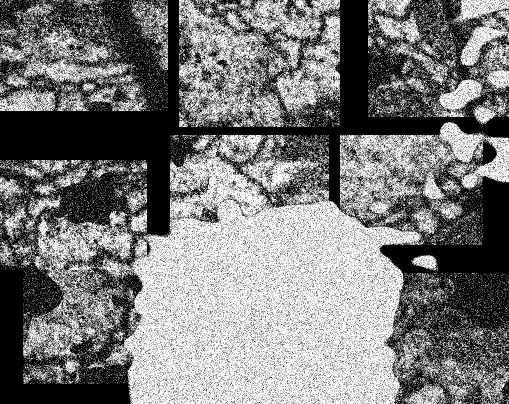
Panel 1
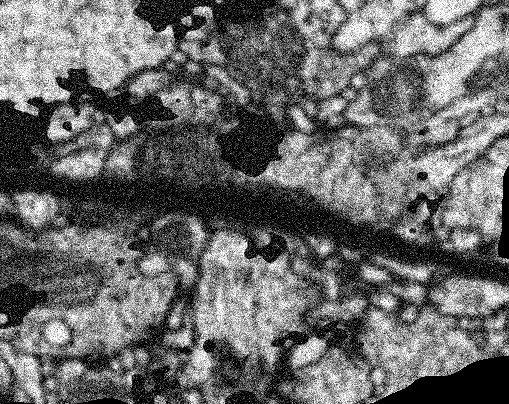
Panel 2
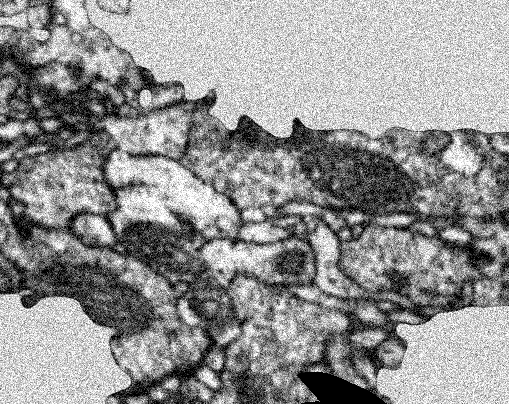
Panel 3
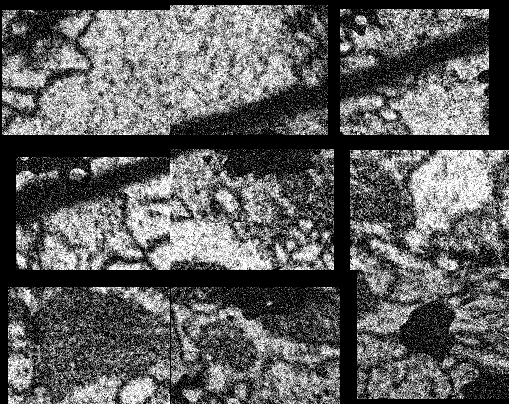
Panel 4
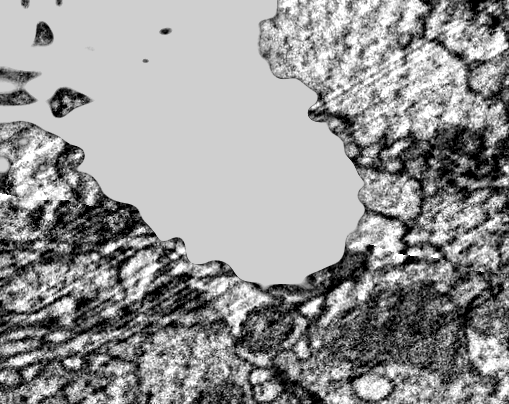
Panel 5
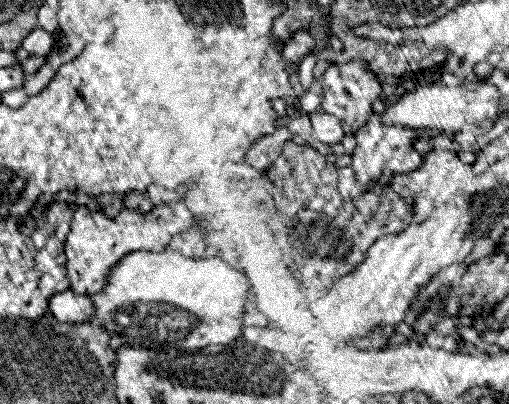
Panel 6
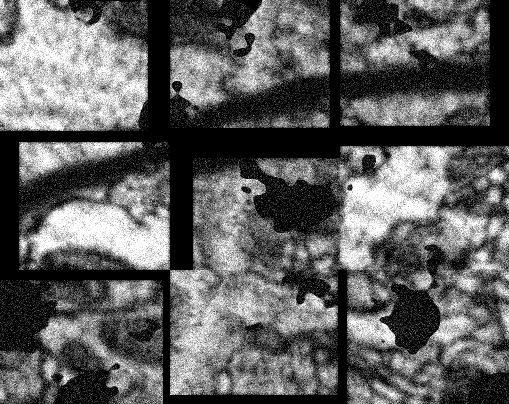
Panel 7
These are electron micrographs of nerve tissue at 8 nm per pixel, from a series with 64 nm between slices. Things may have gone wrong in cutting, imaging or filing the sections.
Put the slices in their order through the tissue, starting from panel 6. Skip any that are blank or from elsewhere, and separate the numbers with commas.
6, 7, 4, 5, 3, 2, 1

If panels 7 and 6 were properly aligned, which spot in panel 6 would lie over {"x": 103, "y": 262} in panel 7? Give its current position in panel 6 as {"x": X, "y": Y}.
{"x": 158, "y": 311}

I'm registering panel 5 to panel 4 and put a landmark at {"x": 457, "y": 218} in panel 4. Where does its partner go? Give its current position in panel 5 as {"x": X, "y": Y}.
{"x": 8, "y": 214}

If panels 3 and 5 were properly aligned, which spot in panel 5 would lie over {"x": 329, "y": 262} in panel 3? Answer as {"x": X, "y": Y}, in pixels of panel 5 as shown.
{"x": 131, "y": 294}

